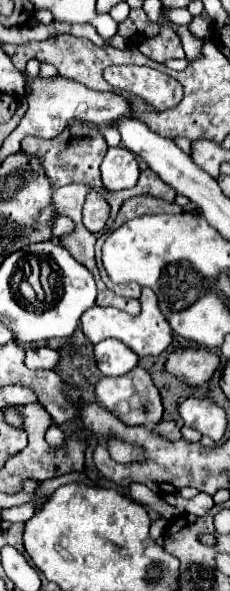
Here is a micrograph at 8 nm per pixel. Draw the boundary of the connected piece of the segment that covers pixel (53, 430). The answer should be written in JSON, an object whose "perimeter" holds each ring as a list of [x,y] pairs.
{"perimeter":[[[50,425],[48,427],[48,431],[46,431],[46,441],[50,443],[50,447],[62,447],[62,443],[64,443],[64,433],[60,431],[60,427],[58,425]]]}

